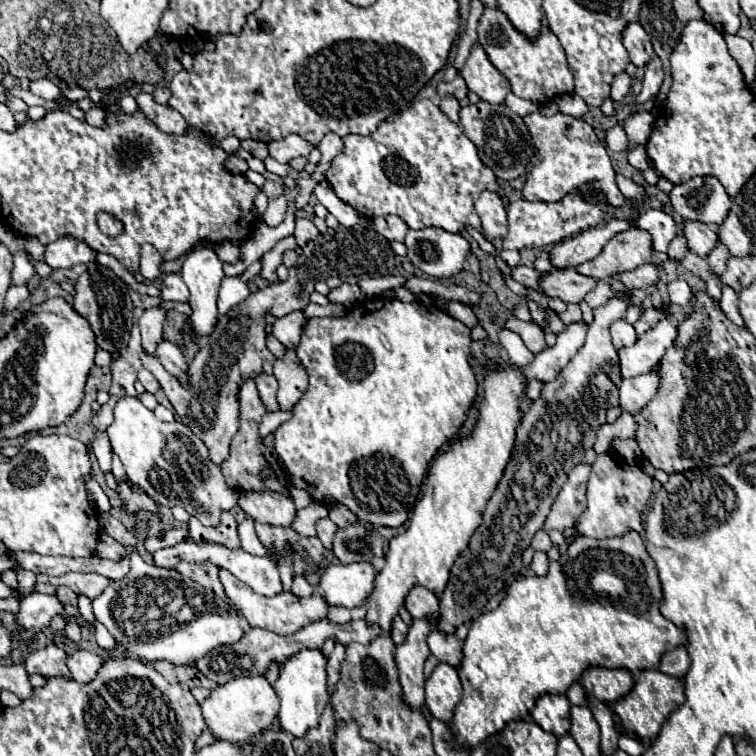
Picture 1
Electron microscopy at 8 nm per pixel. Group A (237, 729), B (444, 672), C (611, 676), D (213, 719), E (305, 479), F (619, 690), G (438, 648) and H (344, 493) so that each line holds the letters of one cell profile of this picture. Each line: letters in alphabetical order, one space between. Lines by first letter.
A D
B
C F
E H
G

